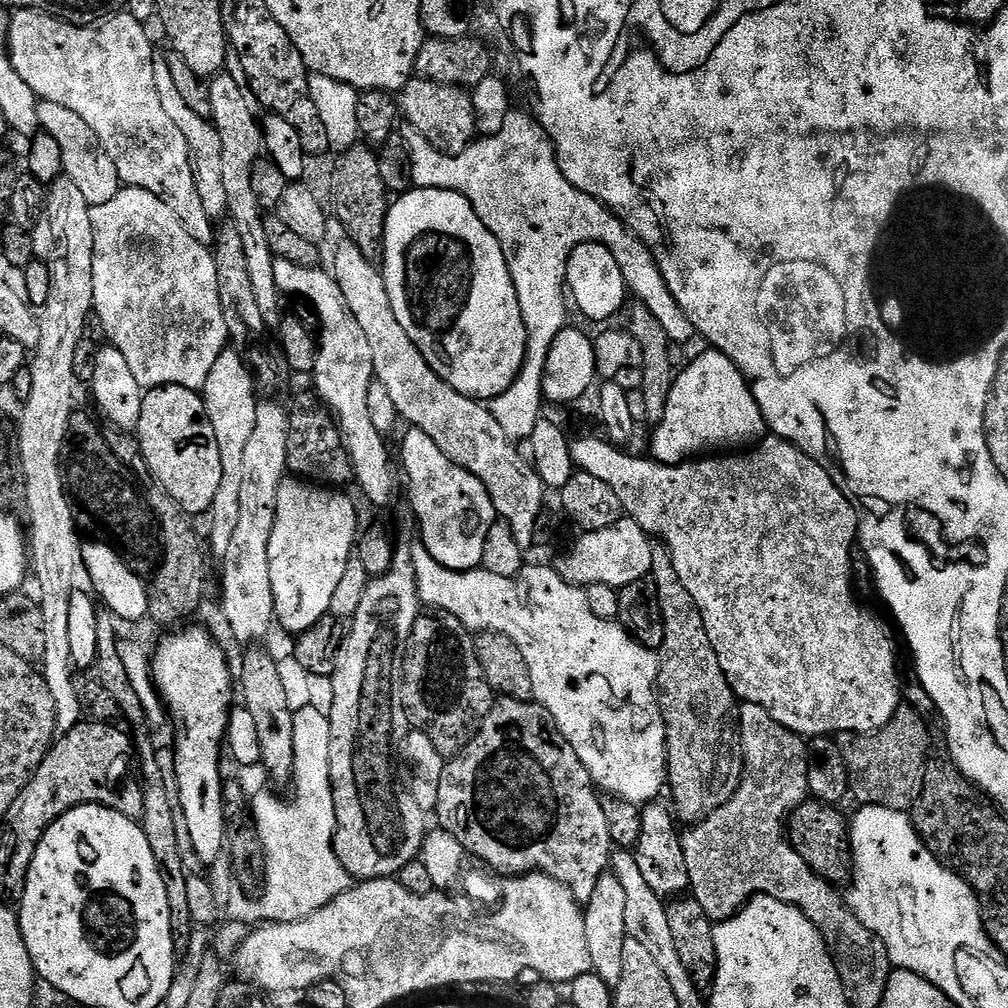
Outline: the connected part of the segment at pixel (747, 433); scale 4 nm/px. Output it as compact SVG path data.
M707 351L697 360L689 359L672 383L666 410L652 436L650 456L660 464L683 464L689 458L711 453L711 448L740 450L745 445L755 446L768 432L749 380L729 356Z

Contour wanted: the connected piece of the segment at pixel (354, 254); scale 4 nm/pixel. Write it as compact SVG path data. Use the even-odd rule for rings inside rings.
M347 246L340 248L336 252L336 268L334 275L338 286L342 290L342 298L346 298L346 306L350 306L350 314L358 318L358 326L362 326L362 334L366 334L366 339L370 342L370 355L374 357L374 370L376 371L375 383L386 386L386 391L394 401L394 406L398 410L401 421L407 422L411 427L422 430L422 434L430 434L434 438L434 446L450 458L462 470L474 474L485 486L494 502L494 510L499 519L505 520L514 530L514 538L518 538L518 546L528 550L533 547L534 522L538 522L541 512L545 511L544 495L546 489L540 480L539 474L527 459L520 457L517 445L494 422L492 413L481 401L471 400L469 396L458 394L458 390L451 388L437 372L422 358L418 346L410 342L410 334L402 330L402 322L394 318L394 310L390 306L390 294L386 294L384 285L384 274L379 267L372 265L373 261L365 256L359 248Z

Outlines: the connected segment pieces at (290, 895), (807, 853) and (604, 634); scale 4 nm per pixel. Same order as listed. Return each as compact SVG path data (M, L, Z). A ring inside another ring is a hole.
M316 706L298 708L294 712L294 770L290 788L296 791L293 800L279 800L276 796L252 796L250 807L252 820L258 830L258 838L264 847L264 874L261 900L251 900L248 896L232 896L228 900L228 912L240 924L256 926L261 922L270 924L289 924L306 918L322 906L334 902L343 892L353 887L354 877L342 866L334 850L336 837L336 811L334 794L330 782L330 721L327 711L319 712Z
M807 800L792 812L788 840L810 868L834 886L849 883L852 876L851 831L847 819L833 805Z
M416 542L411 545L412 561L416 571L416 581L418 582L418 594L420 595L421 605L427 606L432 610L449 612L458 618L473 633L497 632L506 634L518 650L522 650L522 658L526 658L526 666L530 666L530 682L532 683L532 694L535 703L540 704L548 712L548 717L555 724L556 729L574 746L574 754L586 766L586 770L592 776L592 782L597 789L603 790L609 797L620 797L628 803L637 806L653 803L660 791L665 791L668 778L668 743L666 742L666 726L660 713L660 702L656 691L656 679L660 673L660 657L655 651L646 646L642 646L625 629L623 624L614 620L603 620L597 618L590 611L590 602L586 602L584 588L578 584L568 584L558 573L555 567L531 568L525 567L518 576L503 576L502 574L490 574L483 570L473 570L471 572L455 572L430 558L430 554L424 549L423 543Z

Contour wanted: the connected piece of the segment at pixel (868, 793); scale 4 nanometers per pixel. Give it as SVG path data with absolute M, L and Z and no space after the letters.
M901 703L900 708L894 714L892 721L884 728L867 734L844 734L839 737L838 743L842 754L846 758L846 770L848 771L848 787L851 795L856 796L856 804L863 806L886 806L890 810L908 812L916 804L916 799L922 794L924 775L928 769L928 761L932 748L932 736L928 733L929 721L918 715L909 704Z

